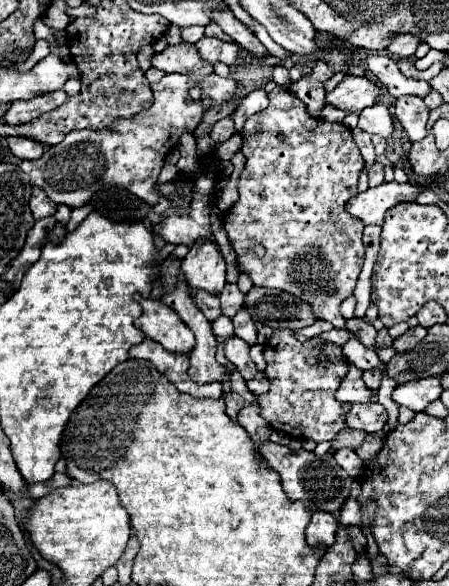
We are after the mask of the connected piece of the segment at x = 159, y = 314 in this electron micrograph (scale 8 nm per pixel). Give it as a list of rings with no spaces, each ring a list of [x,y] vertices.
[[[135,296],[135,300],[143,308],[143,316],[135,320],[135,326],[145,332],[147,338],[159,342],[167,352],[173,354],[189,354],[195,346],[195,338],[189,326],[183,326],[183,320],[159,300]]]

